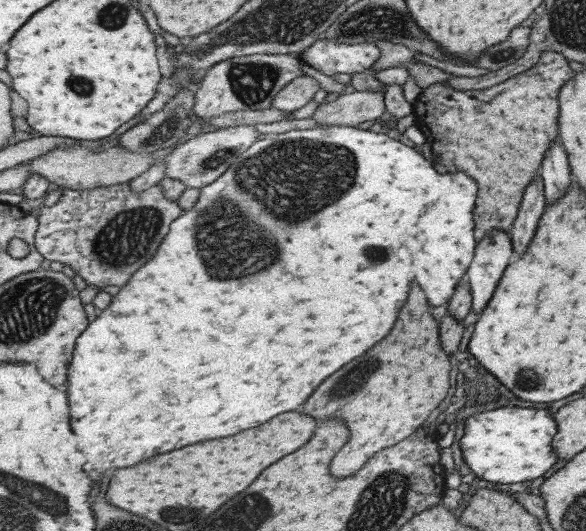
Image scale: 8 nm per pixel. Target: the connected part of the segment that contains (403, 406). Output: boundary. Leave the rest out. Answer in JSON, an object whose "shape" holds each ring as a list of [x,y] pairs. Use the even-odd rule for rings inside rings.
{"shape":[[[413,281],[406,303],[391,330],[391,339],[385,339],[375,351],[355,359],[355,363],[343,367],[339,375],[327,379],[327,383],[323,383],[323,387],[311,397],[311,403],[303,407],[303,413],[313,417],[341,417],[353,431],[351,443],[335,457],[335,475],[355,475],[375,453],[415,433],[415,429],[421,427],[449,393],[449,371],[451,361],[441,349],[439,325],[429,311],[425,293]],[[353,377],[359,377],[357,387],[353,387]]]}

